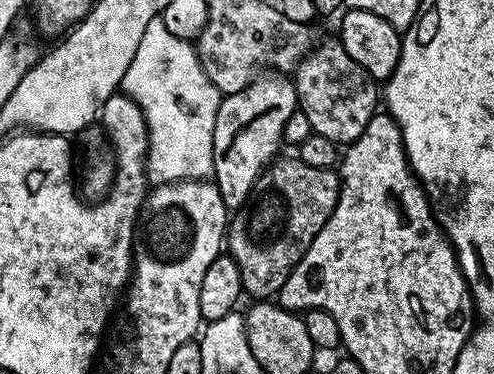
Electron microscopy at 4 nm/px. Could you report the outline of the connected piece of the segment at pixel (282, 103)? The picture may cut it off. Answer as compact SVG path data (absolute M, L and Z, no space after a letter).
M265 72L247 88L222 97L215 116L212 181L223 196L226 211L236 212L245 205L261 173L278 157L287 122L299 110L296 85L285 78L279 72Z

